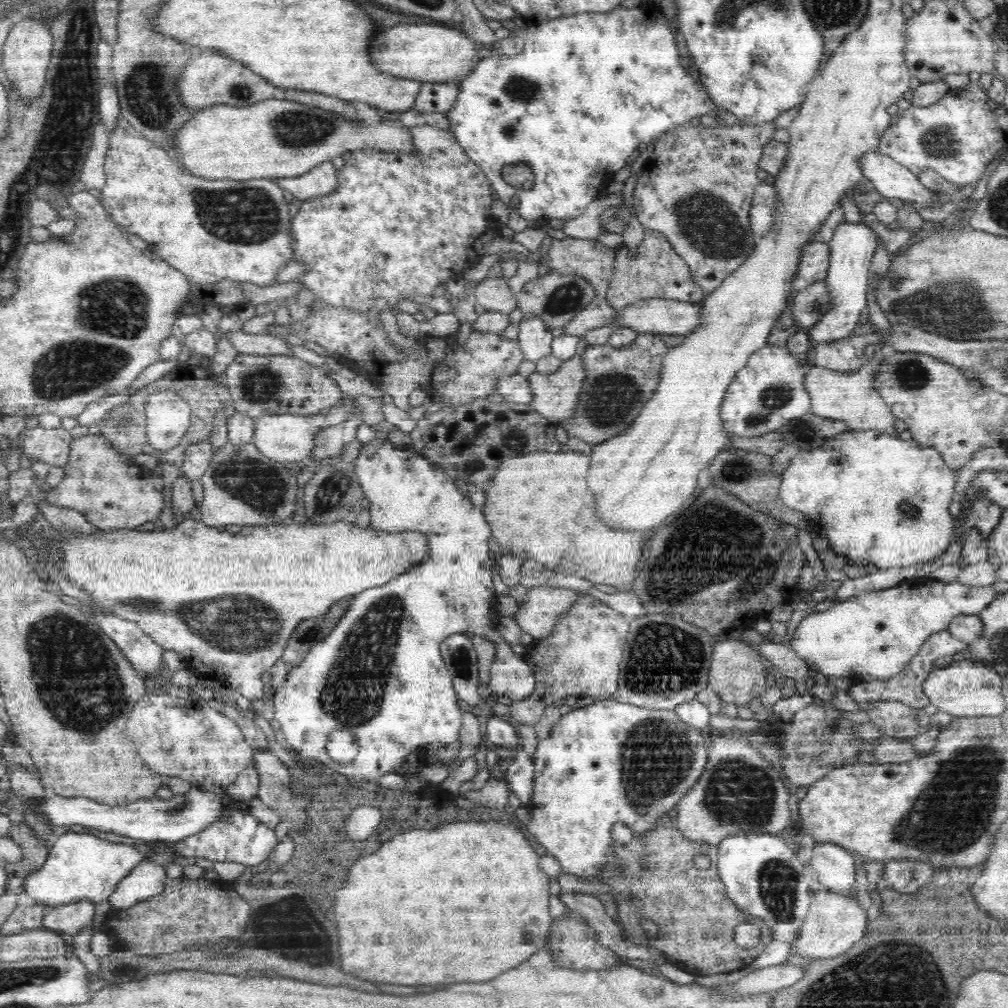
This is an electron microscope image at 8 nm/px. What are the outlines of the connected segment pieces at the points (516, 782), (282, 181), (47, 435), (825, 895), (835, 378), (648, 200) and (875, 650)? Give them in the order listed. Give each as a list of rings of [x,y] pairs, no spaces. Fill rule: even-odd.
[[[523,748],[513,751],[512,764],[508,765],[505,780],[511,788],[511,792],[520,798],[523,806],[527,806],[533,795],[535,766],[533,757]]]
[[[332,160],[316,165],[303,175],[275,179],[275,183],[284,189],[290,199],[296,203],[318,199],[334,194],[338,186],[336,167]]]
[[[38,426],[33,429],[25,429],[21,435],[23,439],[22,450],[25,458],[42,460],[50,466],[64,466],[70,456],[70,444],[72,436],[64,427],[43,428]]]
[[[815,887],[808,916],[799,935],[793,940],[796,956],[808,960],[825,960],[844,954],[866,935],[868,924],[866,917],[866,910],[860,907],[855,898],[845,898],[835,892]]]
[[[877,349],[872,360],[861,366],[856,372],[843,373],[815,365],[808,367],[807,376],[804,376],[804,387],[810,394],[811,411],[816,416],[843,420],[849,430],[867,431],[876,429],[884,432],[894,431],[894,420],[896,417],[884,403],[880,393],[874,388],[876,372],[880,362],[890,354],[888,349]]]
[[[771,121],[770,123],[761,123],[760,125],[741,125],[739,123],[734,126],[707,128],[700,126],[692,126],[690,122],[677,125],[670,131],[664,133],[656,141],[653,154],[650,160],[643,166],[640,176],[638,176],[637,184],[634,188],[634,209],[635,215],[638,217],[640,224],[645,229],[652,229],[664,233],[668,242],[672,244],[672,248],[686,261],[686,264],[690,267],[692,273],[692,279],[699,284],[703,290],[709,294],[711,293],[721,282],[724,277],[727,277],[731,272],[734,272],[750,255],[755,245],[756,236],[750,230],[749,224],[749,208],[752,208],[752,197],[756,186],[760,184],[760,180],[756,175],[759,168],[759,162],[763,155],[763,148],[766,147],[772,140],[773,135],[776,132],[776,126]]]
[[[932,578],[906,580],[893,588],[866,592],[840,601],[826,612],[812,613],[796,627],[790,641],[791,649],[800,659],[814,663],[818,672],[822,672],[826,678],[852,676],[852,672],[872,675],[880,680],[892,678],[905,669],[932,633],[947,630],[956,616],[979,615],[1002,593],[1005,592],[992,585],[967,586],[958,582],[942,583]]]

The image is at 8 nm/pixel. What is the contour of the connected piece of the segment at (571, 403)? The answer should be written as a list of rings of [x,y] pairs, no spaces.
[[[582,355],[563,361],[552,374],[534,372],[528,377],[534,393],[530,406],[554,423],[572,420],[580,402],[584,380],[586,371]]]

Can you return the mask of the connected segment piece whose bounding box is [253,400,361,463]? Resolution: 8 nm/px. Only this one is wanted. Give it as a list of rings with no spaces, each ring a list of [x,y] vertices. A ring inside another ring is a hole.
[[[356,400],[345,405],[334,405],[330,408],[327,415],[318,414],[315,416],[298,416],[296,414],[272,414],[266,413],[255,421],[255,431],[253,443],[258,450],[275,461],[284,463],[300,460],[302,457],[309,455],[309,450],[315,445],[315,434],[320,428],[328,425],[338,425],[344,420],[350,418],[350,414],[359,408]]]

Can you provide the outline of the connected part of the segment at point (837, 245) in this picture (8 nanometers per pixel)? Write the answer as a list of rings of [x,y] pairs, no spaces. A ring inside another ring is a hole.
[[[844,221],[833,230],[830,241],[831,260],[826,285],[830,291],[830,310],[824,312],[822,320],[806,330],[813,345],[828,343],[849,337],[858,324],[858,318],[866,305],[866,286],[869,285],[871,260],[878,248],[878,235],[863,221],[854,224]]]

